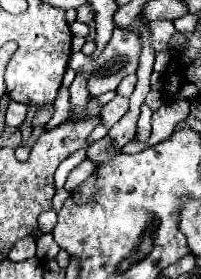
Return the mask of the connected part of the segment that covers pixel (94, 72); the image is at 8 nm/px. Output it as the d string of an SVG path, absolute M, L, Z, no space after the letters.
M114 30L110 42L106 44L106 50L102 50L102 54L98 58L92 58L92 56L86 56L82 52L74 52L68 66L74 70L74 72L80 72L86 82L88 82L88 92L92 98L98 98L100 94L106 94L108 90L116 90L116 86L120 84L120 80L130 74L130 72L136 72L138 68L138 56L140 56L140 38L136 32L130 32L130 30Z

